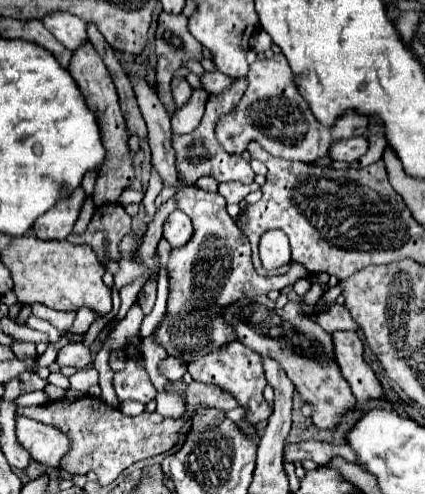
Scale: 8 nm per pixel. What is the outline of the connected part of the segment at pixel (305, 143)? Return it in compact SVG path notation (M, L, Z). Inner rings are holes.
M274 54L266 60L256 60L248 72L248 90L244 92L238 108L224 116L216 126L216 136L226 152L242 154L250 140L256 140L266 152L286 160L300 162L316 162L328 156L332 142L348 140L354 136L364 136L368 128L368 118L364 114L356 114L356 110L344 112L332 126L324 126L316 122L308 102L298 92L296 76L292 74L284 54ZM300 130L300 140L298 140Z

